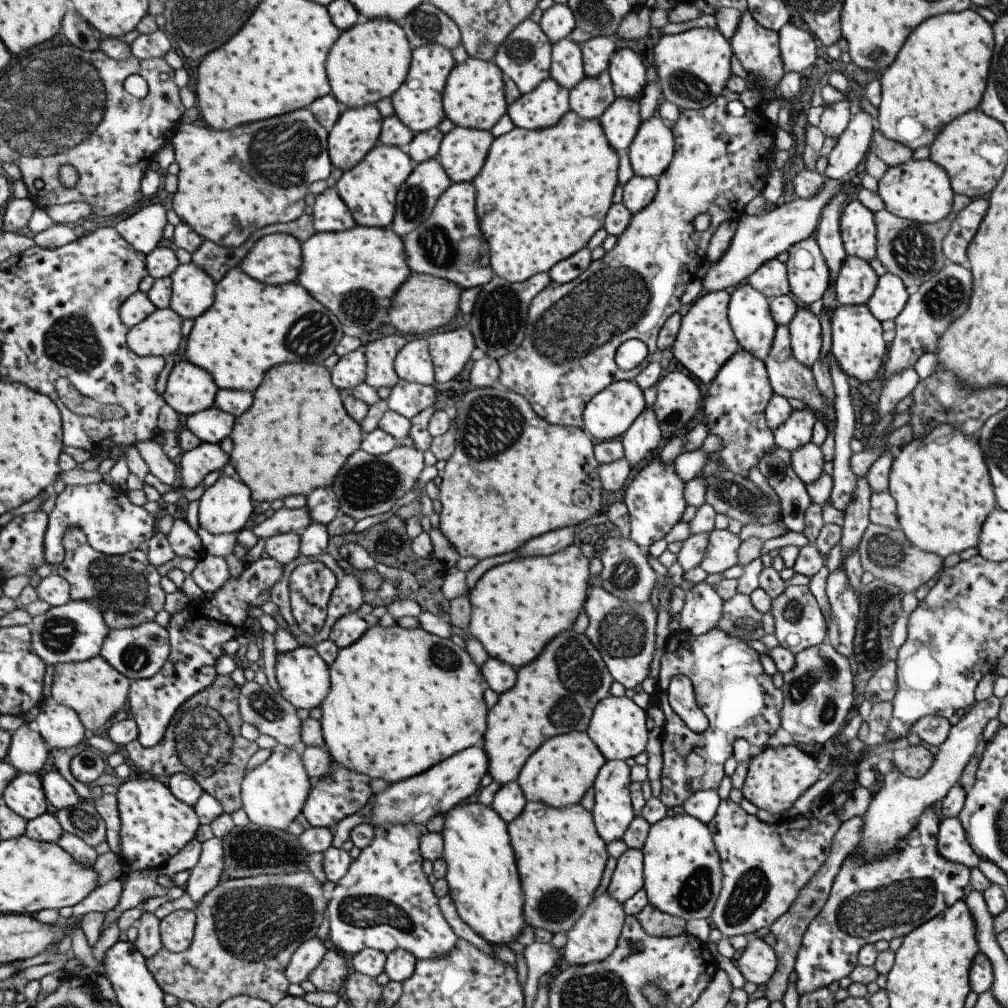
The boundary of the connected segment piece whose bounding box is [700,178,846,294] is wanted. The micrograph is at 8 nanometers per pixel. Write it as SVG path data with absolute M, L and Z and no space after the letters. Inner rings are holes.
M824 178L821 190L811 199L798 199L788 204L779 201L770 208L770 211L764 210L755 216L743 214L737 220L738 225L727 250L717 262L711 264L703 278L700 279L703 293L724 291L725 288L737 286L741 280L753 274L764 262L775 259L780 252L785 252L795 243L809 238L811 232L815 230L824 204L832 199L840 186L845 185L845 182Z

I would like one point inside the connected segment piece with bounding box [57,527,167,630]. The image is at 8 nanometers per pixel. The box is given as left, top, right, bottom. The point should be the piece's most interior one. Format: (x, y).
(127, 588)

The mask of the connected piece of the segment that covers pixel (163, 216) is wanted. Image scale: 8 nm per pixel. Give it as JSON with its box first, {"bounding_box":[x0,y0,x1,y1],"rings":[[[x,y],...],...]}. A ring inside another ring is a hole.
{"bounding_box":[116,204,167,253],"rings":[[[151,204],[119,221],[116,229],[138,251],[152,253],[163,240],[167,228],[167,210],[163,204]]]}

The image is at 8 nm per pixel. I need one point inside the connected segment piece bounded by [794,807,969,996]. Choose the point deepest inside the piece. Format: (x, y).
(876, 899)

